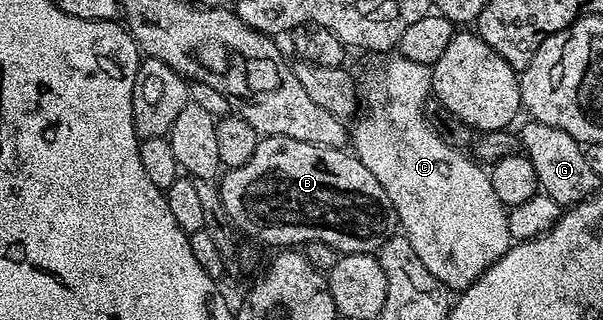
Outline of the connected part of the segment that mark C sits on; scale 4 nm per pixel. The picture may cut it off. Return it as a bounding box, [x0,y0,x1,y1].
[351,55,509,291]

